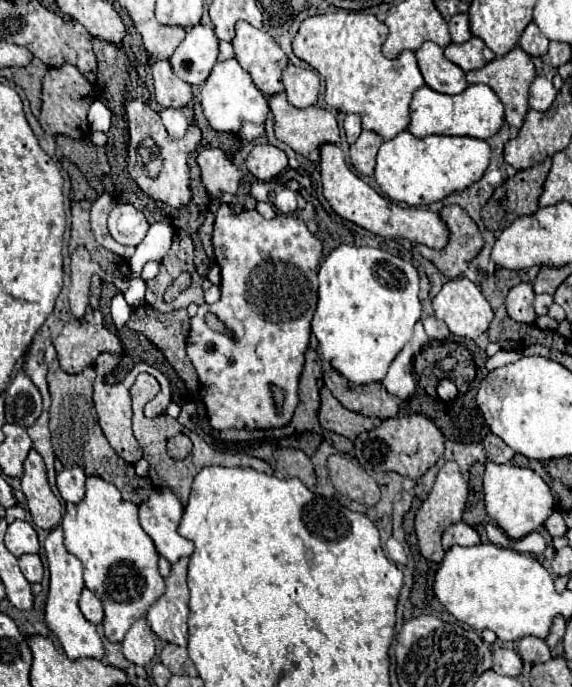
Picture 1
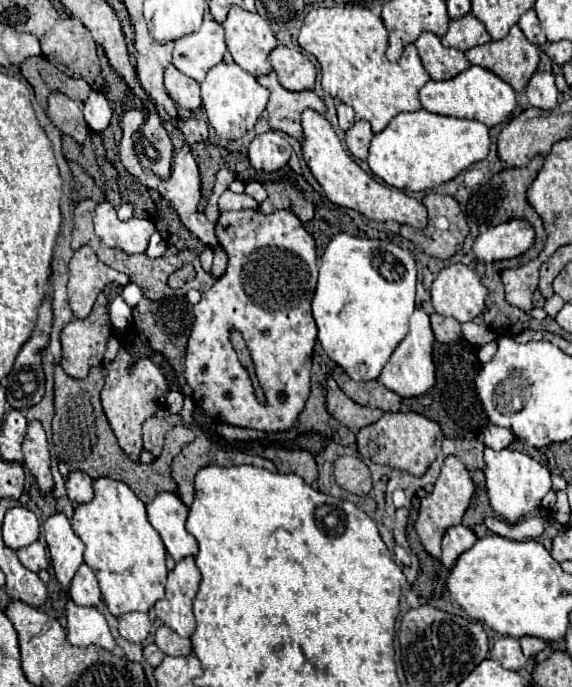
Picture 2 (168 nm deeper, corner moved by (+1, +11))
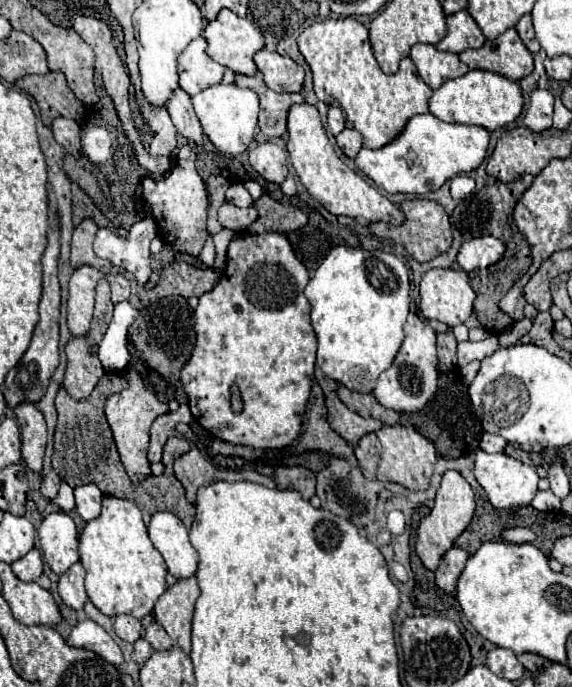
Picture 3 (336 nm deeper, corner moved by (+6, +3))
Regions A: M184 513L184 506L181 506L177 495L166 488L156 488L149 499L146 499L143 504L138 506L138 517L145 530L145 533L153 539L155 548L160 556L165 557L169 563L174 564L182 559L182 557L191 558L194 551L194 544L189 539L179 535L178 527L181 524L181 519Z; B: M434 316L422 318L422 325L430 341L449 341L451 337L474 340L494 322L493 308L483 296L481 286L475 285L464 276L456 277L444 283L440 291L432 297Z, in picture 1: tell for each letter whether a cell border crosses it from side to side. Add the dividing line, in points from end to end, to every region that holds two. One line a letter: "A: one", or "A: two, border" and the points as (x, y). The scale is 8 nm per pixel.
A: one
B: two, border (434, 316), (445, 323), (451, 336)

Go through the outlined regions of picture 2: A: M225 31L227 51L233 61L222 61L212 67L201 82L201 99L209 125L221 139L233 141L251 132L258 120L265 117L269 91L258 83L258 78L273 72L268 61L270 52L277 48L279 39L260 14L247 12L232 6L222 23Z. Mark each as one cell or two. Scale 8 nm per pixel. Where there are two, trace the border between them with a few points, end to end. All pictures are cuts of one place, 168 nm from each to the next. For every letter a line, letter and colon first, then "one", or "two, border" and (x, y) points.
A: two, border (232, 61), (235, 61), (257, 79)

